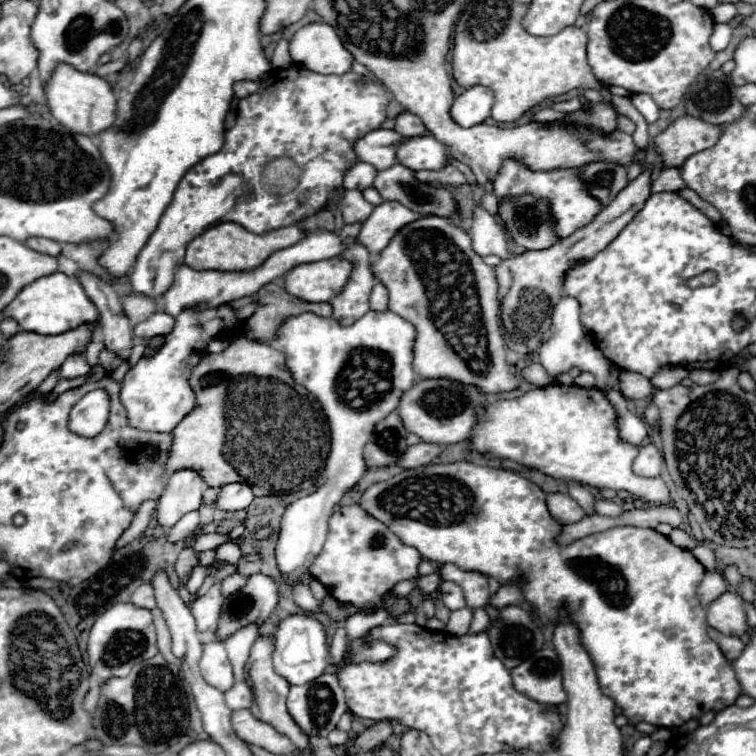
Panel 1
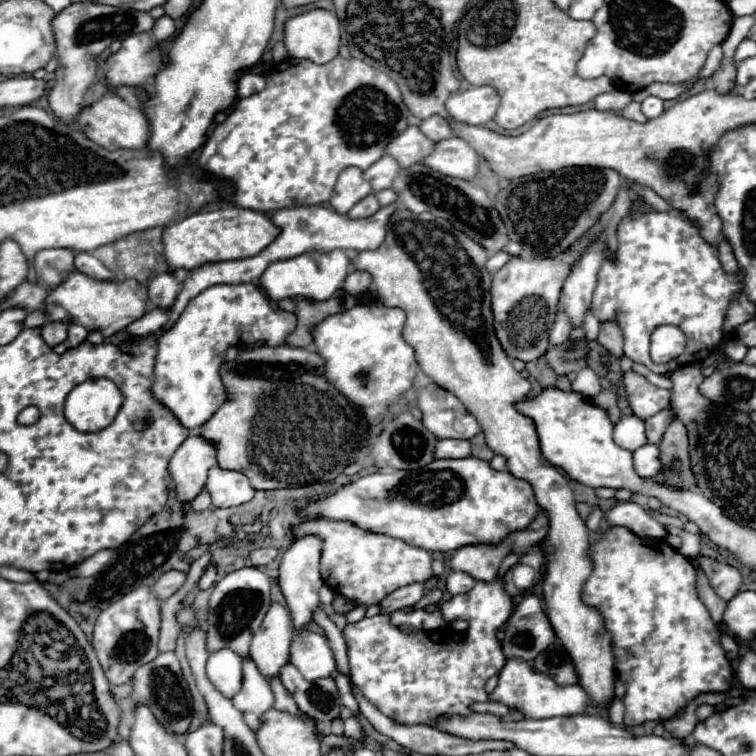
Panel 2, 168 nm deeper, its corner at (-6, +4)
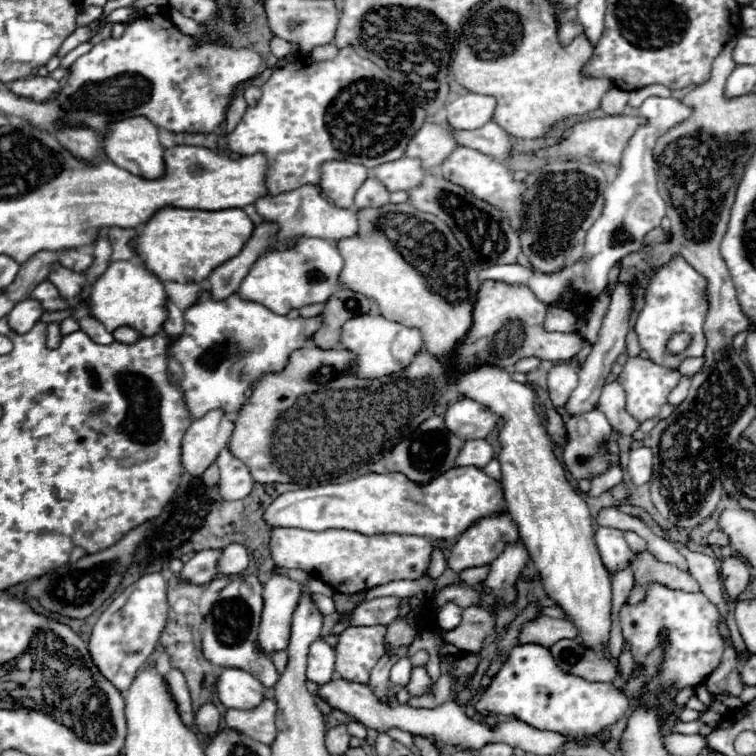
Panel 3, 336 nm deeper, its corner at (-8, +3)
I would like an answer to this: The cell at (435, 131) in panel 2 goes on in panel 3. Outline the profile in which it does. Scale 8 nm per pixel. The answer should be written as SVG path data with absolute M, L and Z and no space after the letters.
M490 121L484 127L478 127L472 131L452 131L452 133L460 145L504 161L504 159L512 157L512 143L510 143L510 135L504 129L502 129L502 137L500 137L500 129L502 129L500 125Z

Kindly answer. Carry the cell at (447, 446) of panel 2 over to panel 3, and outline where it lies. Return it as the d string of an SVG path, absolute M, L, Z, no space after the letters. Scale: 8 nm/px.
M474 439L474 441L466 441L456 465L472 465L478 469L484 469L492 459L496 459L494 447L486 441L486 439Z

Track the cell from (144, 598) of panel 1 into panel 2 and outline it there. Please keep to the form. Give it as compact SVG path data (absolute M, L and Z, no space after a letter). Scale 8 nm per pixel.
M170 570L170 572L162 574L158 578L158 582L152 586L154 596L160 598L160 600L170 598L184 584L184 580L186 580L186 574L184 572L178 572L178 570Z

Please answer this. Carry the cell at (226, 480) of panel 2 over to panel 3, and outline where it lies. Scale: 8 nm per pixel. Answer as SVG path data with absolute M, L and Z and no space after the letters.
M228 447L218 455L216 463L220 467L220 495L228 501L244 499L254 485L248 467L240 463L240 459L236 459Z

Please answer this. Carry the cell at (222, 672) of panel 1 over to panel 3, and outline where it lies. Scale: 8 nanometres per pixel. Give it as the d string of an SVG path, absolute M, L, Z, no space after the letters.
M226 667L218 677L218 699L228 709L258 707L266 693L268 689L248 671Z

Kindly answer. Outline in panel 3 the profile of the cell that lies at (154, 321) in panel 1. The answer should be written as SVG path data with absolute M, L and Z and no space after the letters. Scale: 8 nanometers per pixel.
M118 327L112 335L120 343L136 343L140 339L140 333L136 329L132 329L132 327Z

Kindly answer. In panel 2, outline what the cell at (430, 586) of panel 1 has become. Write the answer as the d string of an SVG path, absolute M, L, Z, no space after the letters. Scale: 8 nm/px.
M414 582L408 584L404 588L398 588L396 592L392 592L390 596L386 596L380 606L384 608L384 612L394 612L394 610L404 610L404 608L412 608L426 592L424 582Z

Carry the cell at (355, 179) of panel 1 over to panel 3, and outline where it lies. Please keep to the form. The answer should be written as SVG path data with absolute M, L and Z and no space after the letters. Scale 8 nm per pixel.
M402 157L392 163L382 163L380 167L372 169L372 175L386 185L388 191L410 191L412 187L420 185L428 171L422 167L420 159Z

